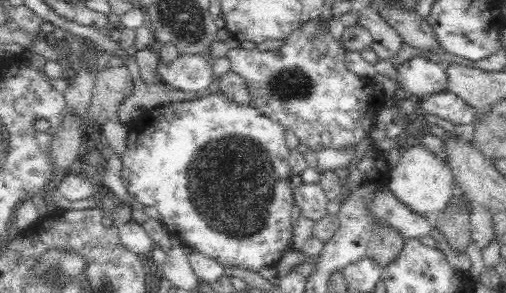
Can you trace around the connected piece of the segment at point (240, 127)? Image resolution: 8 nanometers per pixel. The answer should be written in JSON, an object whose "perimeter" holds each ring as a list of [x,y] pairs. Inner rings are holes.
{"perimeter":[[[222,92],[212,93],[201,99],[170,102],[146,110],[138,118],[133,118],[127,124],[128,137],[123,158],[121,179],[127,191],[145,206],[152,205],[158,210],[158,218],[163,222],[168,234],[177,236],[185,246],[195,249],[208,257],[213,257],[225,267],[230,265],[243,267],[250,271],[260,271],[263,267],[274,266],[284,253],[290,251],[293,245],[294,225],[290,220],[292,209],[293,188],[290,185],[291,169],[288,166],[289,148],[285,141],[285,129],[272,118],[266,117],[251,103],[236,103]]]}

